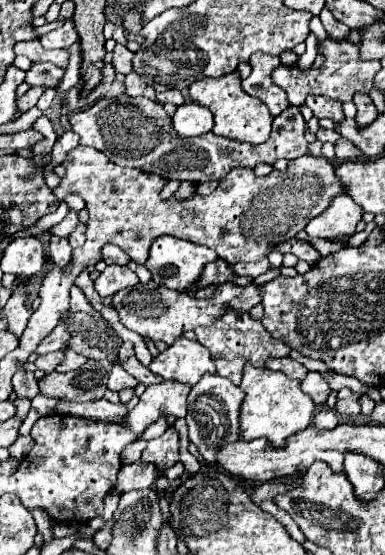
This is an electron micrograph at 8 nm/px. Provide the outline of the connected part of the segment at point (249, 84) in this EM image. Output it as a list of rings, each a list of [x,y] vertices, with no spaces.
[[[255,52],[255,56],[251,56],[249,60],[251,64],[251,74],[249,78],[245,78],[243,90],[255,98],[259,98],[271,112],[271,116],[277,116],[279,112],[283,112],[289,102],[287,102],[287,94],[273,84],[271,74],[273,70],[281,64],[277,56],[267,56],[263,52]]]

